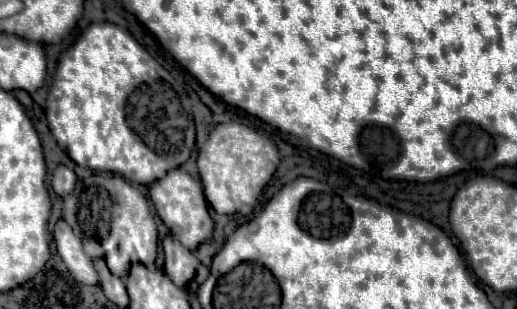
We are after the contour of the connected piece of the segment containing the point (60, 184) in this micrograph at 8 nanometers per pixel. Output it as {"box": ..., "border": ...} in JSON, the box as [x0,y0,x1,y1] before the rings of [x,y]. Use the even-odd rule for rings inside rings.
{"box":[51,166,75,196],"border":[[[57,166],[53,172],[53,180],[51,180],[51,188],[57,196],[65,196],[73,190],[75,186],[75,172],[69,170],[67,166]]]}

